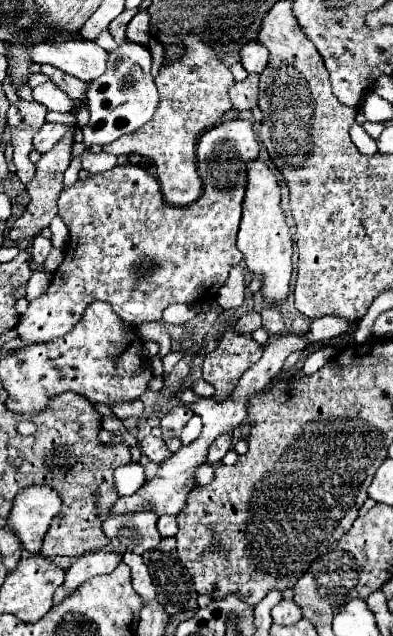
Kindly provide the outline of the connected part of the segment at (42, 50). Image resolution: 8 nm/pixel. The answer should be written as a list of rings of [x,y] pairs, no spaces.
[[[62,42],[62,44],[34,44],[28,54],[38,64],[52,64],[66,74],[80,78],[82,82],[92,82],[106,68],[106,50],[98,44],[84,42]]]

